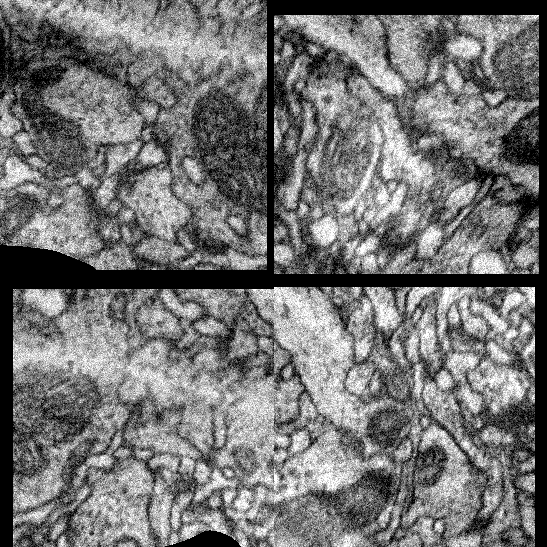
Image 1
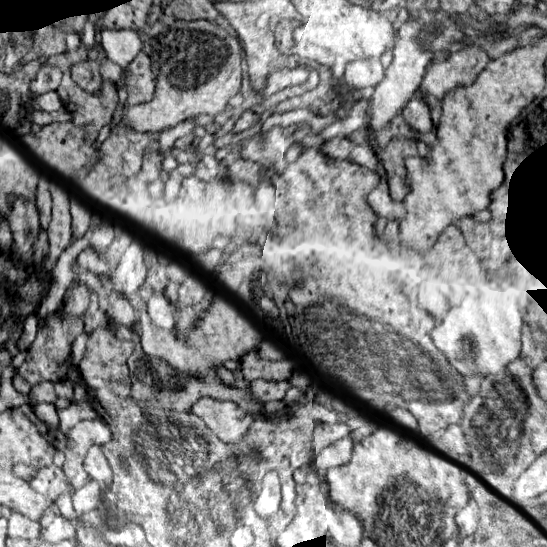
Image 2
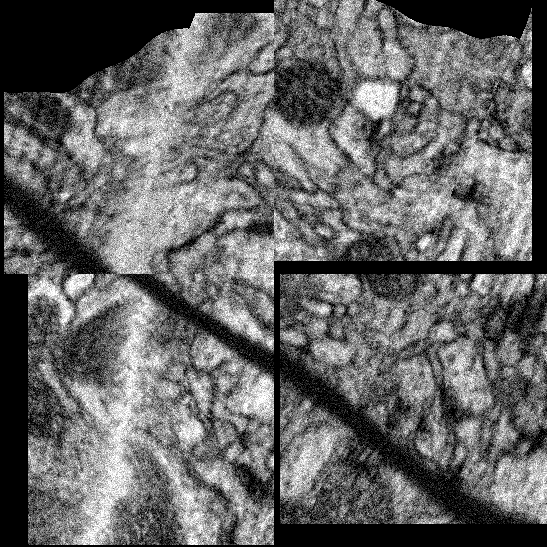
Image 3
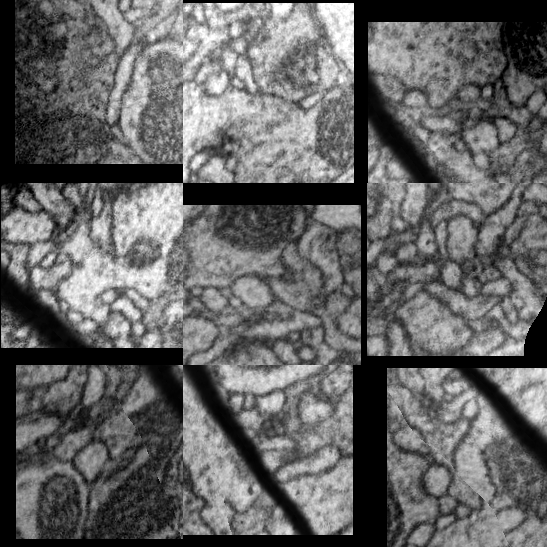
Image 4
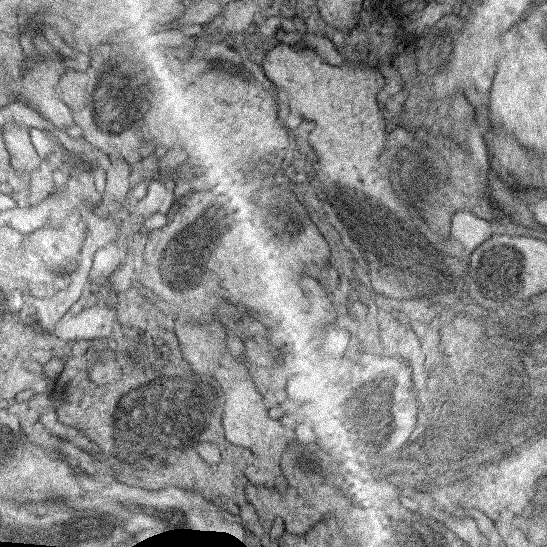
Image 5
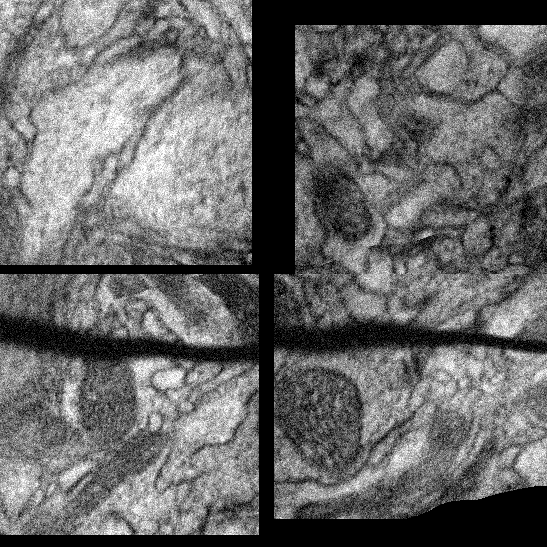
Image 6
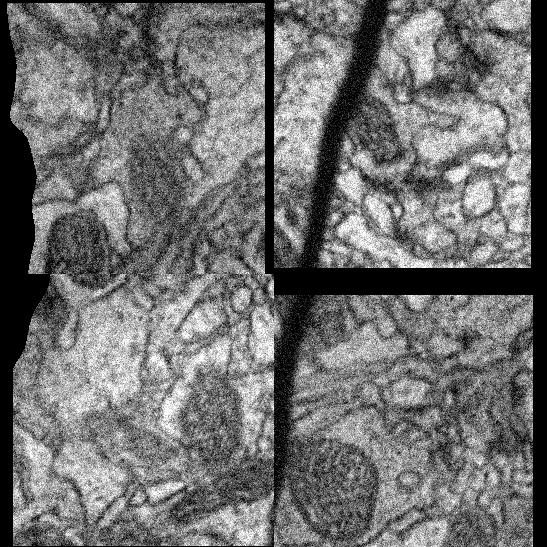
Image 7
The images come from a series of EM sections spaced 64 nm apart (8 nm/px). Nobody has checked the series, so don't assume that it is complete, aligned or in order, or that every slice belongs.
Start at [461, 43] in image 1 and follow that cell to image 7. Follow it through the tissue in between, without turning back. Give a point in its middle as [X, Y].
[413, 42]

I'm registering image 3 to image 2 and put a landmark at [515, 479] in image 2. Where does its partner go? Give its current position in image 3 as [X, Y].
[33, 462]

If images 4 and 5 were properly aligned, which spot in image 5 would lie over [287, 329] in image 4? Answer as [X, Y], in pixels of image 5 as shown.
[197, 49]

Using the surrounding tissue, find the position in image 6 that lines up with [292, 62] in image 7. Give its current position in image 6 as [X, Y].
[157, 99]

